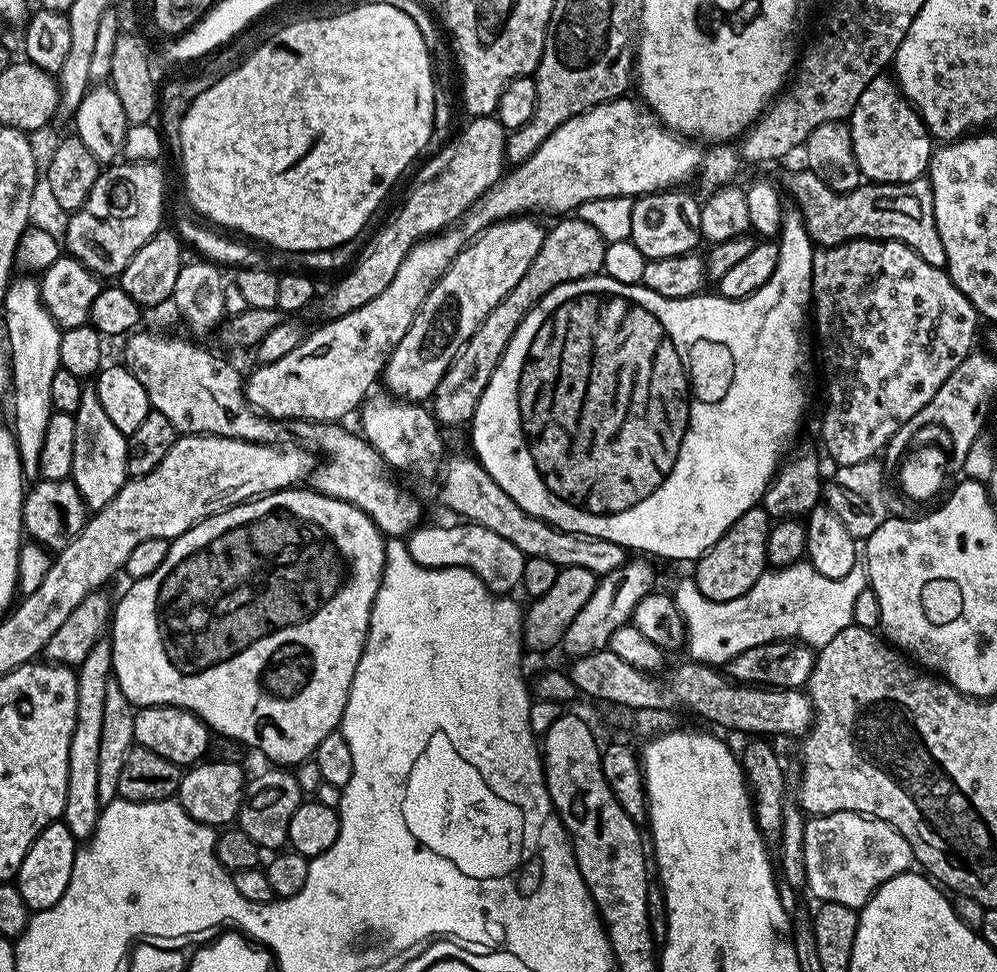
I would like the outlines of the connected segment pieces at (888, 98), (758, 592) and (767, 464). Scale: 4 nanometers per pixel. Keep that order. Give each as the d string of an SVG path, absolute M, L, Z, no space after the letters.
M881 74L862 90L858 106L854 106L848 129L854 142L854 158L858 158L861 177L874 184L901 184L921 179L932 159L934 140L920 113L900 91L895 79Z
M801 562L792 564L789 568L779 570L766 570L750 586L746 594L738 598L730 598L730 602L714 602L706 598L698 590L695 579L688 578L677 586L674 591L676 608L684 619L684 634L686 637L686 649L693 661L713 666L727 665L742 650L750 650L750 646L762 646L773 644L776 640L799 640L813 649L819 650L834 634L853 627L852 615L854 614L854 602L858 594L862 594L864 588L869 587L868 570L863 563L856 563L854 570L846 574L846 578L826 578L826 574L818 574L811 564Z
M795 210L785 211L784 225L780 227L778 243L780 253L778 254L778 266L774 266L774 274L770 274L768 281L754 294L750 294L741 300L731 300L719 294L713 294L713 296L697 294L686 298L662 298L662 294L654 294L654 290L650 290L644 284L623 284L605 274L578 278L554 286L554 290L550 290L544 295L526 314L526 318L522 318L522 322L514 330L514 338L510 338L510 346L506 346L506 350L500 359L500 365L492 371L490 382L472 415L470 421L472 448L476 451L473 453L475 459L479 460L486 470L486 474L490 474L490 478L494 478L494 482L498 482L498 486L502 486L502 490L506 490L506 494L510 494L510 498L514 498L514 502L518 502L518 506L522 506L522 510L526 510L526 514L534 514L534 518L545 520L547 524L561 528L564 532L577 532L583 536L606 538L610 542L618 542L625 550L632 551L633 548L636 551L633 553L647 554L649 557L661 556L664 560L689 560L689 562L699 560L710 546L714 546L714 542L718 542L718 538L722 538L726 534L726 530L730 530L730 526L734 526L734 522L738 522L738 518L742 518L742 514L746 514L746 510L757 507L763 501L768 483L775 476L777 468L780 467L782 457L789 451L789 449L787 450L788 443L799 434L800 423L804 420L804 411L808 408L808 387L812 384L812 356L808 353L808 340L804 337L804 323L807 320L809 323L810 316L809 313L807 316L804 311L809 311L812 303L814 245L799 212Z

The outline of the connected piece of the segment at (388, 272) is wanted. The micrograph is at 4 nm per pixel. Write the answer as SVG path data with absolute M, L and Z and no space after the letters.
M495 115L474 116L467 122L469 124L461 132L459 129L417 174L416 185L404 209L397 214L396 221L385 232L378 233L372 245L365 252L363 249L355 263L343 273L345 276L337 282L332 297L324 304L328 320L350 314L350 310L358 310L358 306L366 306L366 302L378 298L378 294L390 286L394 274L398 274L398 266L408 249L424 237L435 236L437 232L443 232L445 228L451 228L463 220L465 214L478 202L478 198L482 198L482 194L486 194L486 190L494 187L504 175L506 129L502 122Z

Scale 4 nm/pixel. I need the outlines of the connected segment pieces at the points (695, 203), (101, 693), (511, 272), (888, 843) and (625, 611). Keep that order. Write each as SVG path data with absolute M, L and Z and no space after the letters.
M661 190L659 192L649 192L643 196L637 196L632 202L632 217L630 218L630 230L632 231L630 241L641 251L645 260L654 258L674 258L678 254L686 254L697 247L696 243L701 243L700 235L700 206L701 201L695 200L684 190Z
M112 641L97 642L94 650L75 669L78 682L78 714L74 734L70 734L70 758L66 782L66 806L62 822L74 834L77 842L87 841L94 834L100 820L102 805L98 802L98 745L102 742L102 718L106 707L106 686L113 681Z
M525 214L494 222L473 236L460 251L458 258L450 262L430 294L426 294L418 314L414 314L414 322L410 322L406 334L402 334L402 342L398 342L396 349L388 355L388 363L382 373L382 384L391 395L409 402L424 402L431 397L438 382L442 382L442 374L446 374L450 362L454 362L465 342L474 334L474 330L478 330L486 314L490 314L490 310L494 310L494 306L498 306L498 302L502 302L502 298L506 298L506 294L510 294L510 290L518 286L518 278L522 278L526 270L530 270L530 262L534 262L546 231L545 225L540 225L536 220L539 219Z
M835 812L825 816L813 816L804 821L804 858L806 860L806 888L817 896L817 901L829 904L838 902L857 910L864 907L887 880L913 867L914 857L910 842L881 820L863 816L857 812Z
M644 558L625 559L618 570L610 570L610 574L597 579L594 594L590 594L590 602L586 602L586 606L582 606L578 614L574 614L574 622L570 622L564 635L562 649L564 648L568 658L605 651L610 634L614 634L618 626L631 621L638 602L642 602L642 598L646 598L655 585L652 583L656 580L656 572L647 562L649 563Z

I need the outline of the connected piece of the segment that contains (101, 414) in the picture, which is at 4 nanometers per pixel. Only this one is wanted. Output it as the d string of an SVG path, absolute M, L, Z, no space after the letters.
M85 387L82 394L82 402L78 413L78 439L76 441L76 466L72 469L70 479L78 486L85 504L89 509L95 510L106 506L122 490L122 486L128 483L128 467L126 466L126 450L128 449L128 437L110 422L110 417L106 414L106 409L102 407L102 401L98 399L95 387Z

